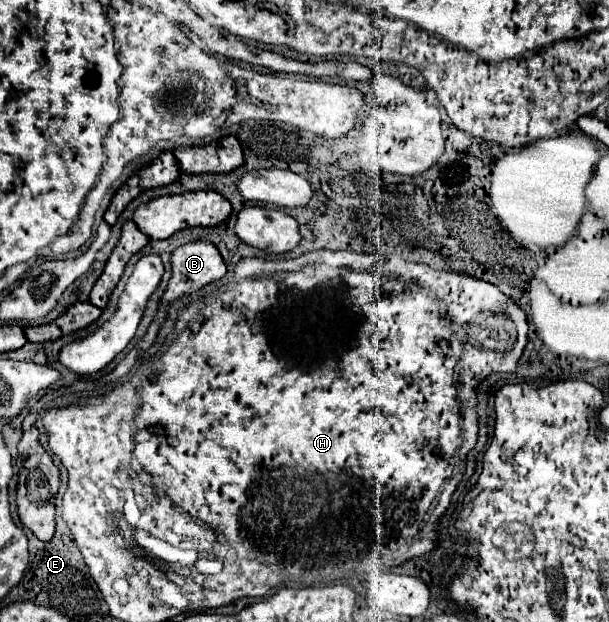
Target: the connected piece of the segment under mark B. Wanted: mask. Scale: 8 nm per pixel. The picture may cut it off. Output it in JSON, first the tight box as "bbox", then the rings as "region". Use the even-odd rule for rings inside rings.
{"bbox":[147,240,227,338],"region":[[[197,240],[197,242],[189,242],[189,244],[179,246],[179,248],[171,254],[171,278],[169,278],[169,284],[167,284],[165,294],[163,294],[161,300],[159,300],[161,304],[159,304],[157,314],[155,314],[153,326],[149,326],[149,330],[147,330],[147,338],[149,338],[149,336],[151,336],[151,338],[157,336],[157,330],[159,330],[159,326],[161,326],[163,320],[165,320],[167,306],[169,306],[175,298],[179,298],[179,296],[183,296],[183,294],[189,294],[189,292],[195,292],[195,290],[203,288],[205,284],[219,280],[221,276],[225,276],[225,272],[227,272],[225,262],[223,262],[223,258],[221,258],[221,254],[219,254],[219,250],[217,250],[215,244],[211,244],[211,242],[207,242],[207,240]]]}

